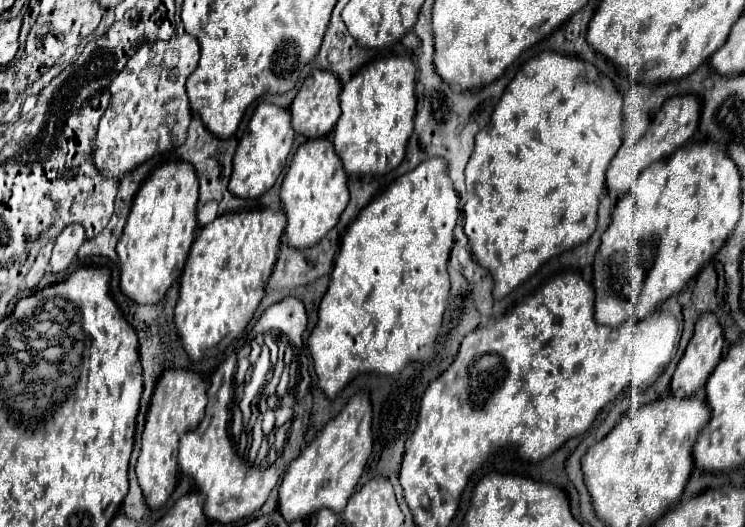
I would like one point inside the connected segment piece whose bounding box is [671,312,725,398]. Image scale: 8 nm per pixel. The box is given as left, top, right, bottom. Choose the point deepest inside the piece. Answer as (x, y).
(704, 351)

